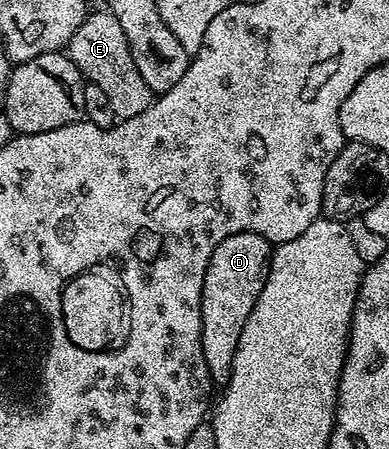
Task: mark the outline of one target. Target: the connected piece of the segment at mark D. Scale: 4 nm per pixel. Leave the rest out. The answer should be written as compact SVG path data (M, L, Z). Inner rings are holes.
M239 233L222 239L222 243L214 247L214 255L210 255L206 279L202 283L202 355L206 355L206 367L217 386L223 387L228 383L234 351L238 347L238 339L242 339L242 327L246 327L250 311L254 311L254 303L258 303L258 295L262 295L262 287L266 283L272 250L273 246L262 235Z

